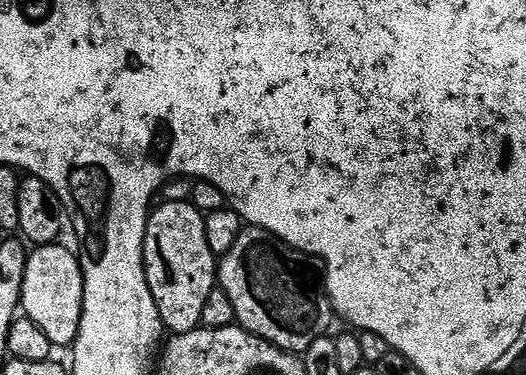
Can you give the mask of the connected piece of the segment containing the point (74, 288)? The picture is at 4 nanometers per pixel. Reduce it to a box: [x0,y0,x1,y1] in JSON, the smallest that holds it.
[21,245,84,348]

